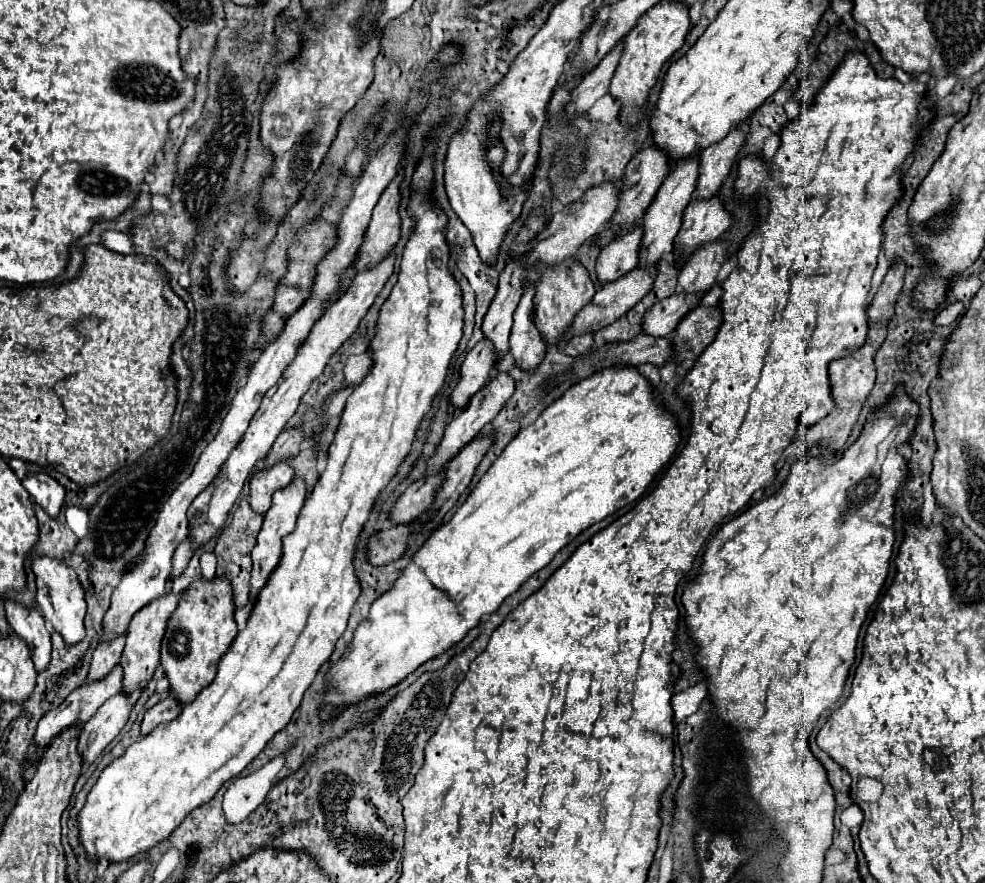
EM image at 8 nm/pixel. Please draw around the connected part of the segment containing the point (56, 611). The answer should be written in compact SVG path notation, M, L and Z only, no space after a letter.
M36 557L32 559L32 571L36 575L36 607L48 619L48 623L64 637L68 645L74 645L84 639L84 615L86 615L86 601L84 589L78 581L78 575L62 561L52 557Z

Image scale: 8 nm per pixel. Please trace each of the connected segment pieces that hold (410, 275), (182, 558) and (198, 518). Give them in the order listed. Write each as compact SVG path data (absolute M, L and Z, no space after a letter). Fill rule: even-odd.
M432 143L426 147L426 155L422 157L412 179L412 201L408 205L408 213L416 219L416 229L406 243L398 283L380 309L376 337L370 343L374 367L348 397L340 427L328 449L326 469L310 493L310 499L306 499L306 487L302 479L292 479L286 489L274 493L272 507L264 515L264 523L258 533L258 543L252 549L250 605L256 605L248 617L246 629L238 633L230 651L222 657L214 681L204 687L190 705L186 703L184 711L174 695L168 695L148 709L142 721L142 735L146 737L134 741L122 757L114 759L92 787L86 805L78 815L78 825L80 841L88 853L88 859L94 863L100 861L102 853L110 861L118 863L134 857L136 853L152 849L160 841L168 839L194 809L208 803L230 777L236 777L266 747L266 743L288 725L292 713L302 701L304 691L314 681L320 665L328 661L334 651L334 643L346 629L350 609L360 595L360 583L352 567L358 535L370 515L376 495L388 485L398 465L406 459L418 423L428 413L434 395L444 385L450 359L458 347L464 327L462 291L448 271L448 245L442 233L446 227L446 215L434 213L432 201L428 197L434 181L434 159L430 151L434 151Z
M188 537L178 545L178 549L174 551L174 559L172 559L172 573L170 573L170 581L178 579L182 575L182 571L186 569L190 557L194 555L196 547L192 547L192 543L188 543Z
M394 251L388 253L388 257L384 257L376 267L366 269L364 273L356 273L350 289L336 301L332 303L332 307L326 311L326 315L322 315L322 319L318 319L316 327L312 327L308 339L304 341L304 345L300 347L300 351L296 353L296 359L288 365L288 369L284 371L284 375L280 377L280 381L264 395L260 409L256 411L256 415L252 417L252 423L248 427L248 431L244 433L244 439L238 443L238 447L232 451L232 455L226 459L224 467L220 469L220 475L192 501L190 509L188 509L188 519L190 519L190 537L196 545L204 545L208 543L210 537L214 537L220 527L226 521L228 511L232 509L234 501L238 499L244 481L248 479L248 475L252 473L254 465L266 457L266 453L270 451L272 443L276 441L278 433L284 429L284 425L288 423L288 419L296 413L300 397L308 391L310 383L324 371L328 359L336 353L336 349L356 331L360 319L368 313L370 305L374 303L376 295L380 293L380 289L384 287L384 283L388 281L388 277L394 271L394 261L396 255Z

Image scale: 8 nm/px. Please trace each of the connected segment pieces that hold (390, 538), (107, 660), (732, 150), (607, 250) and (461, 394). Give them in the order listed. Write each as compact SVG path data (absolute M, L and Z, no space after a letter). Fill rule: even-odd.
M392 525L370 537L370 543L366 547L368 563L380 567L396 561L406 549L406 537L410 537L408 525Z
M124 635L112 639L108 643L100 643L96 647L92 663L90 663L88 681L92 683L92 679L104 679L104 675L108 675L108 671L112 671L112 667L116 667L120 663L122 649L124 649Z
M738 127L734 131L730 131L730 135L716 143L710 145L708 149L702 151L700 155L700 163L698 163L698 185L692 193L692 199L710 199L712 195L716 195L716 191L720 189L724 177L730 173L732 163L736 159L736 153L740 151L740 147L746 141L746 127Z
M634 227L634 231L614 239L606 245L596 259L596 279L600 285L612 283L636 269L636 259L642 241L642 227Z
M482 339L464 359L460 367L460 379L450 395L450 409L464 409L474 393L478 393L486 383L488 375L496 363L496 355L492 349L492 343L488 339Z

